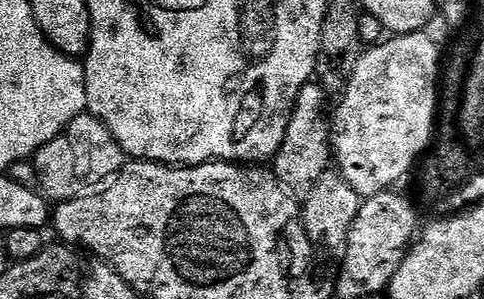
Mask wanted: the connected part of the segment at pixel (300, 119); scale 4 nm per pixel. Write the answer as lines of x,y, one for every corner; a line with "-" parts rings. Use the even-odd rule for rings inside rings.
319,82
314,83
304,83
296,94
295,103
287,117
285,138
273,157
275,177
295,194
300,194
299,192
309,193
333,164
329,112
323,109
323,103
326,102
327,96
323,93
324,85

